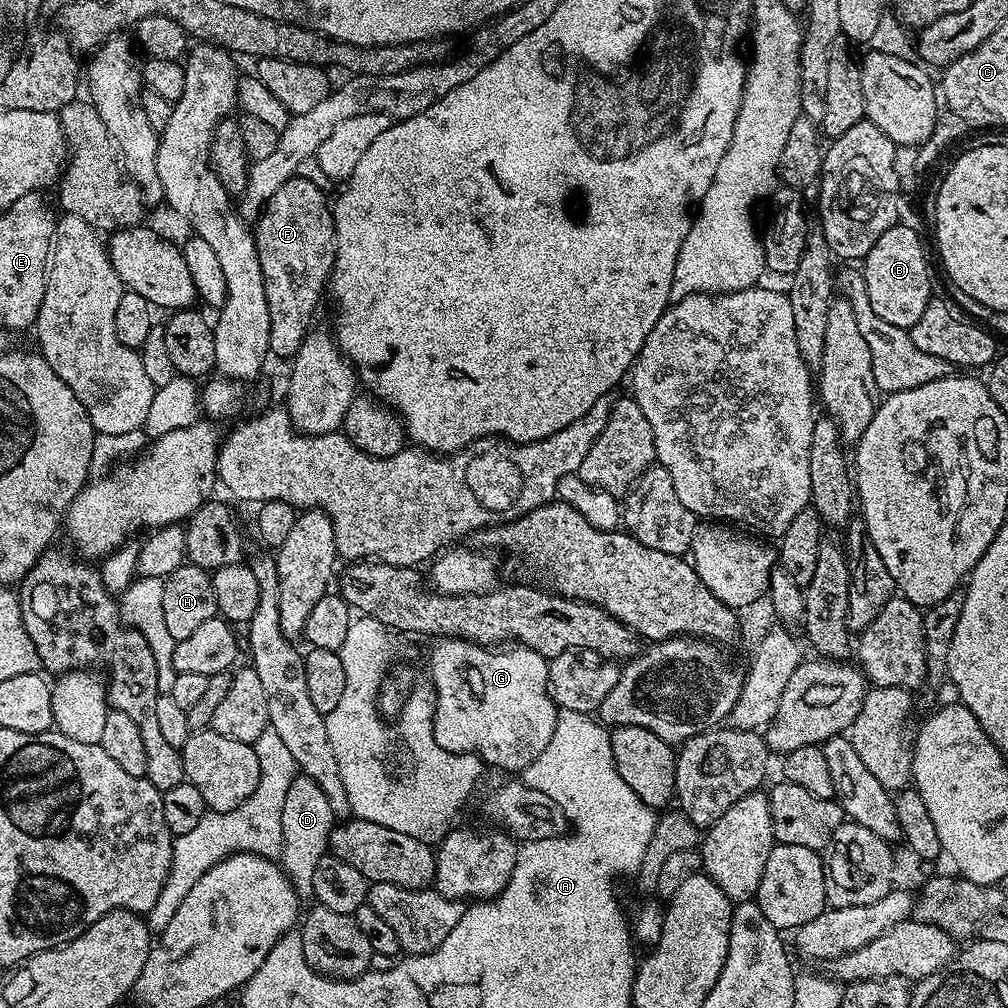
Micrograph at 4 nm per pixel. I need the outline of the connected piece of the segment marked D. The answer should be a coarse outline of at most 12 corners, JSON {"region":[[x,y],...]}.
{"region":[[295,776],[278,860],[297,897],[312,896],[336,817],[321,787]]}

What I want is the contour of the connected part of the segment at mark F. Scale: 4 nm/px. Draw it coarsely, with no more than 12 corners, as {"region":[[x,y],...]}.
{"region":[[302,175],[254,235],[269,353],[295,357],[336,261],[330,196]]}

